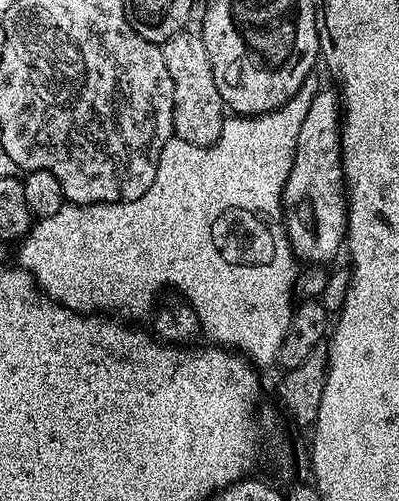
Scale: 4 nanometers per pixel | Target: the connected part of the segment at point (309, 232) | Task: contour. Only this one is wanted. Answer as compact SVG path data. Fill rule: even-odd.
M329 86L322 87L321 91L315 94L315 98L311 102L311 107L307 110L307 118L303 122L303 127L299 129L299 142L295 142L295 158L291 162L291 174L287 174L287 182L281 195L281 206L285 209L285 229L289 235L293 253L296 254L298 261L304 262L309 266L325 266L328 265L328 260L335 259L337 251L340 248L342 251L343 245L346 243L347 233L349 231L349 201L345 187L345 171L341 165L341 122L343 119L343 109L338 93L332 87L330 88Z

